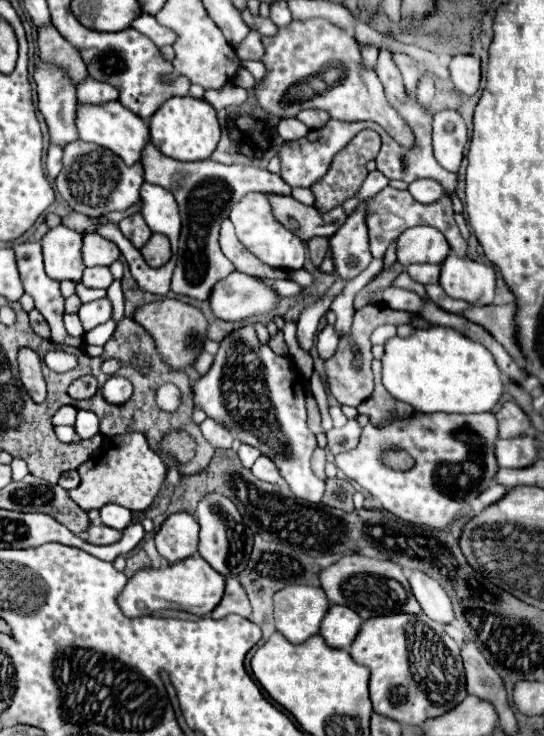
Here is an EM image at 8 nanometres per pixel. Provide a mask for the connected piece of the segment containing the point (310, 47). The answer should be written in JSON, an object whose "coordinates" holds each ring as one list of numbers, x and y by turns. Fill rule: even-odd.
{"coordinates":[[322,18,292,22,286,28,280,28,276,36,264,38,266,54,262,62,266,64,266,78,256,84,256,96,264,110,278,118,294,118,302,108,322,108,336,120,356,122,372,120,380,124,400,146,414,148,414,136,404,118,388,104,382,84,372,70,362,68,358,42,338,26],[320,74,320,94,312,98,294,98,292,90,306,86,310,78]]}

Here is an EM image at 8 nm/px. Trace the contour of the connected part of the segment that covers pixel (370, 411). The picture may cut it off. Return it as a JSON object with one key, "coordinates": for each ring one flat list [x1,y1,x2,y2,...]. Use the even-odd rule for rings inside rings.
{"coordinates":[[380,360,372,362,372,370,374,370,374,392,368,400,364,400,358,406,358,412,370,418,370,424,376,428,382,428,384,424,390,424,398,418,412,418,416,414,416,410,404,402,394,400,386,388,380,382,380,372,382,372,382,364],[396,412,404,412,404,414,396,414]]}

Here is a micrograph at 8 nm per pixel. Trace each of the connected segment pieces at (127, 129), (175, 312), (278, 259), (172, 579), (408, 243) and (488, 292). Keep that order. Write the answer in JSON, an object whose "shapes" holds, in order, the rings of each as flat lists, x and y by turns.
{"shapes":[[[106,102,100,106,78,106,76,126,82,140,94,142,102,148,110,148,128,166,142,162,142,152,148,146,148,124,140,116,124,108,120,102]],[[156,302,156,304,144,304,134,310,134,320,152,336,158,354,162,360,178,372,184,372,186,368,192,368,196,358,204,350,204,340,206,340,206,330,208,322,204,314,186,304,186,302]],[[260,192,246,194,230,212,230,220,236,226,238,240,264,264,276,268,302,268,304,264,304,242,294,236,288,228,278,224,270,212,268,200]],[[194,554,188,556,176,564,170,564,166,568,142,568,132,578,128,578,128,584,118,594,118,606,124,616,128,618,140,618,150,616,156,610,200,610,200,616,210,614,216,604,220,602,224,594,224,578,218,574,202,556]],[[416,226,402,232,396,242,396,262,408,264,440,264,450,254,446,238,432,226]],[[450,254,442,262,440,286,452,298,460,298,470,304,492,304,496,276,492,266]]]}

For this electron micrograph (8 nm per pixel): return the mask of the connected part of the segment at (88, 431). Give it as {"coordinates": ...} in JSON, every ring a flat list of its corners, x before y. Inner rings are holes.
{"coordinates":[[78,410,76,416,76,434,78,438,92,438,94,434,98,434,98,416,92,410]]}

